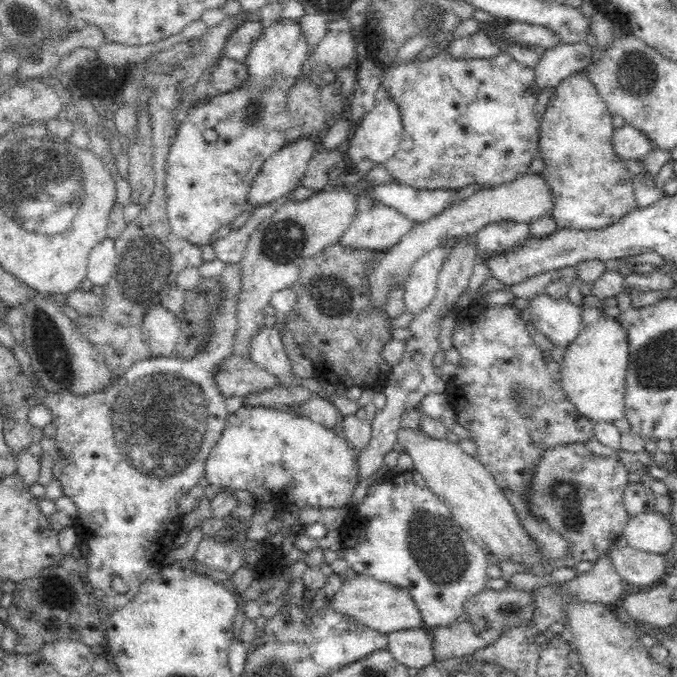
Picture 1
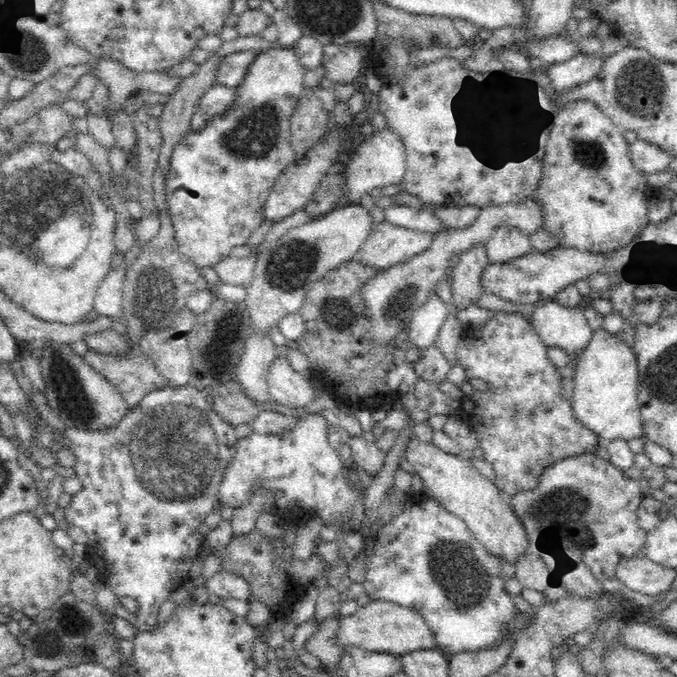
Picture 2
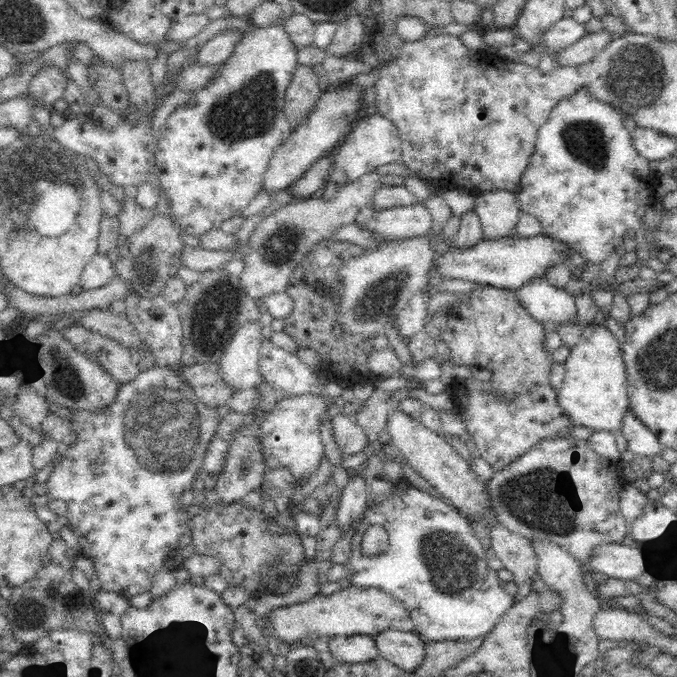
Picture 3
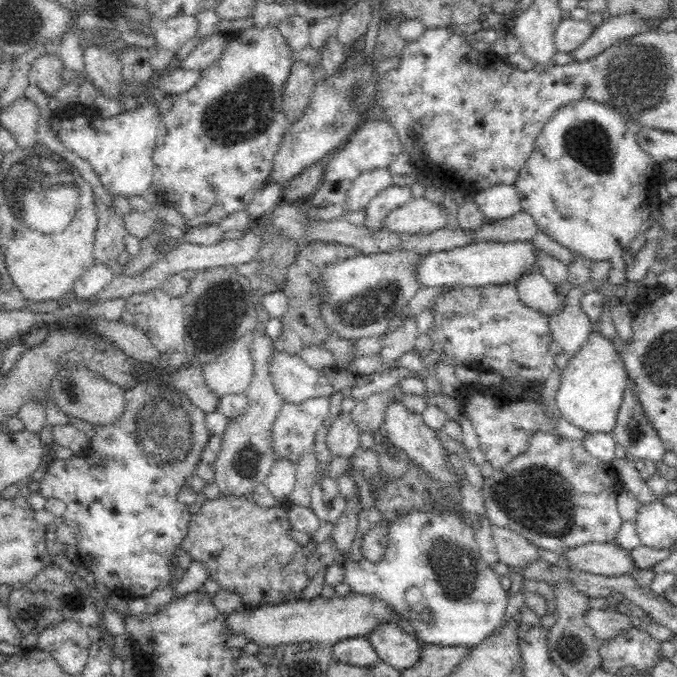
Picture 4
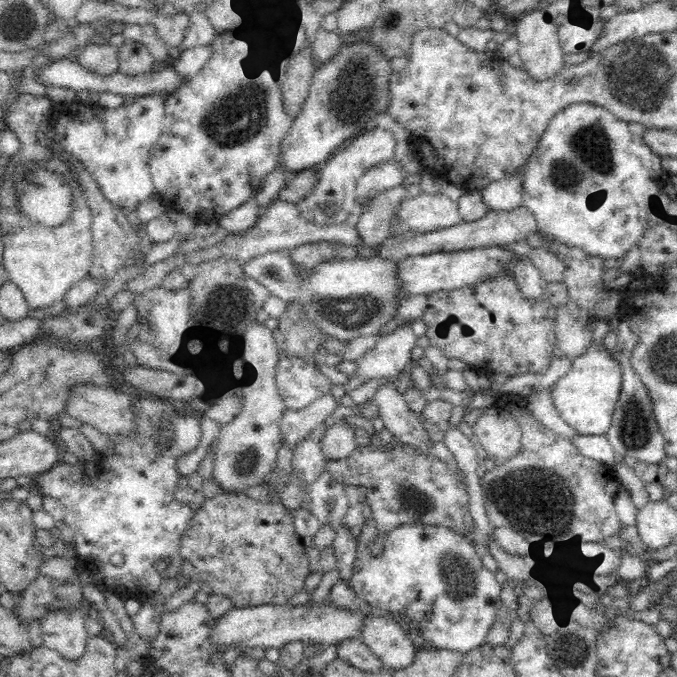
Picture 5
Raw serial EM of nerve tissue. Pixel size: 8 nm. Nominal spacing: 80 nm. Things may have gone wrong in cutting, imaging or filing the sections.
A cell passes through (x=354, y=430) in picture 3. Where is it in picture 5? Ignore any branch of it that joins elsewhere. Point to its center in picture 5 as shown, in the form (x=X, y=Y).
(x=337, y=443)

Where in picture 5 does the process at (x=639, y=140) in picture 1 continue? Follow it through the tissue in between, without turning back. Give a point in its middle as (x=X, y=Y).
(x=666, y=144)

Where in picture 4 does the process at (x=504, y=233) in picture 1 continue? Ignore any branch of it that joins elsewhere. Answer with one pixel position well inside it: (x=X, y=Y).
(x=500, y=202)

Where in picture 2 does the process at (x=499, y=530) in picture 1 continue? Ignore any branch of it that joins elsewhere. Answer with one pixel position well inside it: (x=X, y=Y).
(x=488, y=514)

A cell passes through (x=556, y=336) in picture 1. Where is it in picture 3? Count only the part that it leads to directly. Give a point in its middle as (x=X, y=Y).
(x=548, y=305)

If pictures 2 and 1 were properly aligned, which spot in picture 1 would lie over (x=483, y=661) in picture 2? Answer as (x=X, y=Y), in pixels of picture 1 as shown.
(x=463, y=643)

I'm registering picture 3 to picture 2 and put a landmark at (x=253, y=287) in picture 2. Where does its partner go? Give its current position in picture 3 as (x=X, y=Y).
(x=244, y=263)

